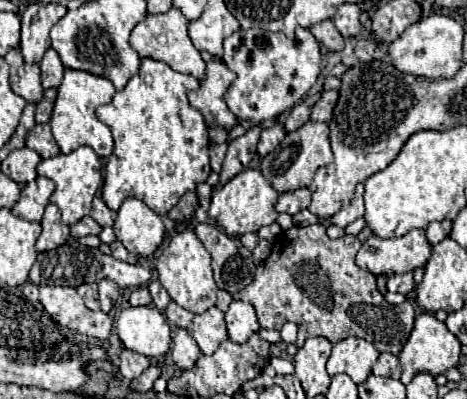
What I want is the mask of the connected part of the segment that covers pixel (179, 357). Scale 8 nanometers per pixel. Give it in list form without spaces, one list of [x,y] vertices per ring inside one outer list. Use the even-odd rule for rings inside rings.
[[[177,328],[175,338],[173,338],[173,346],[171,346],[173,362],[181,370],[189,370],[195,366],[199,354],[201,354],[201,350],[199,350],[197,342],[191,338],[191,334],[185,328]]]

